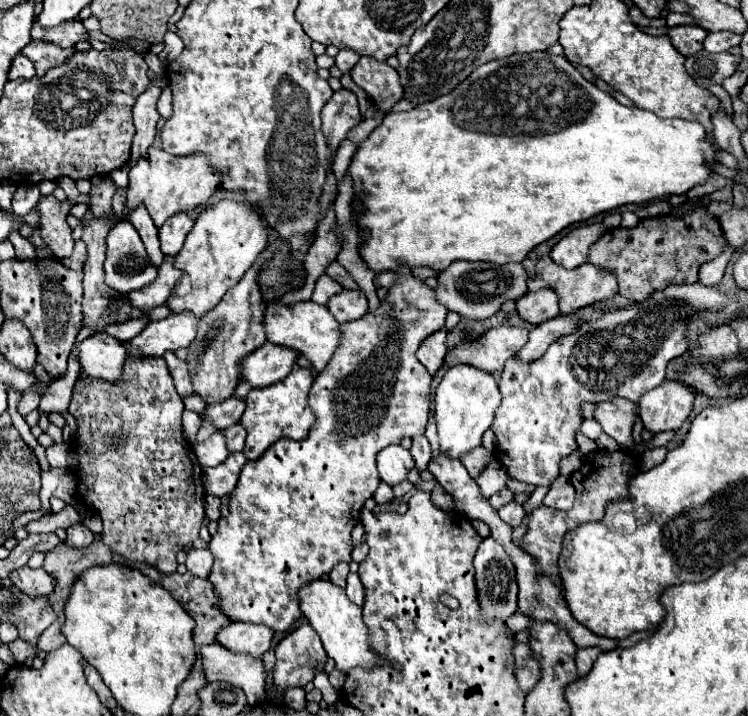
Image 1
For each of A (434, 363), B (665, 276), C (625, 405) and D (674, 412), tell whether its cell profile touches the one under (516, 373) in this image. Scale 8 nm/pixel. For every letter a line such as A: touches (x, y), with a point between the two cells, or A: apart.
A: apart
B: touches (664, 289)
C: touches (616, 397)
D: touches (651, 390)

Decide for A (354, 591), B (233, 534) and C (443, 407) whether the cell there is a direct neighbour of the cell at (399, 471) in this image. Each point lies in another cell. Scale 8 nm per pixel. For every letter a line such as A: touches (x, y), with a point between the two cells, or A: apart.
A: apart
B: touches (376, 459)
C: apart

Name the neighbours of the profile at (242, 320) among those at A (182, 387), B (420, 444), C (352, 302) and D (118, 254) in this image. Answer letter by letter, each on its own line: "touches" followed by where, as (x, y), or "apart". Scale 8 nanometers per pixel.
A: touches (190, 376)
B: apart
C: apart
D: apart

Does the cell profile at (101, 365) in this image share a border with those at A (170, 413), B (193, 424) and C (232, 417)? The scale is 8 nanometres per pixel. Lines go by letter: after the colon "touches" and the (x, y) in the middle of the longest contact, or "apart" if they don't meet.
A: touches (106, 379)
B: apart
C: apart

